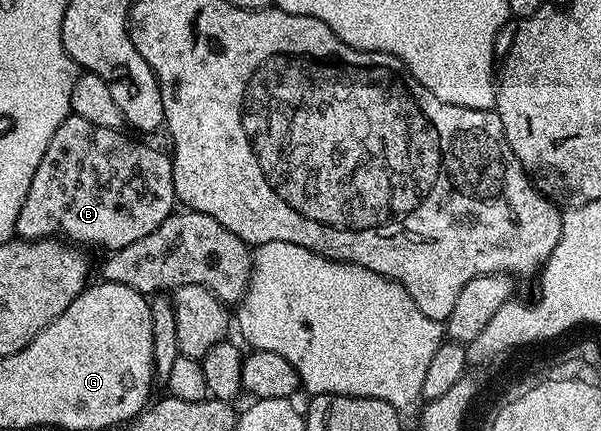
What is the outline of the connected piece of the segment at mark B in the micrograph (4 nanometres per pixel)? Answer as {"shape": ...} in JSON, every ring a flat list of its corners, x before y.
{"shape":[[76,113,63,120,44,148,40,168,36,168,20,216,16,216,19,239,65,240,82,248,107,246,113,252,164,224,176,206,174,163,122,133,92,124]]}

